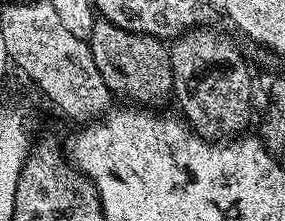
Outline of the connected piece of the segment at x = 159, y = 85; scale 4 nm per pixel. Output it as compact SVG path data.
M96 19L89 39L93 60L97 64L97 70L101 70L101 78L105 78L105 86L116 97L124 96L124 101L135 106L159 106L166 100L172 99L173 70L171 69L171 50L164 41L156 36L147 36L143 32L130 32L121 26L117 26L109 20Z

